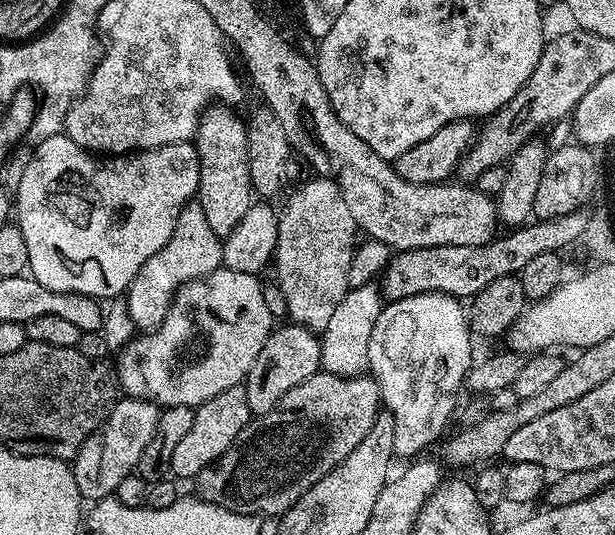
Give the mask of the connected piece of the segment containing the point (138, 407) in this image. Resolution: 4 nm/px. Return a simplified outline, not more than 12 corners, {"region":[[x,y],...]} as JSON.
{"region":[[129,397],[84,440],[83,500],[115,494],[157,429],[159,406]]}

